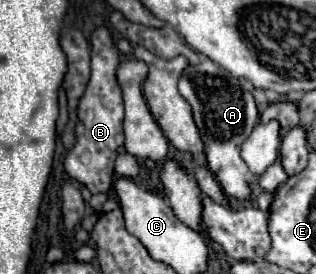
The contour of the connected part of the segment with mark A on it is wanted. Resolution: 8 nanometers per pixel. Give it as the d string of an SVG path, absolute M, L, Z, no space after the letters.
M204 58L196 66L188 66L180 74L178 92L192 106L192 116L204 142L208 168L216 176L222 192L226 194L226 198L246 200L250 196L250 184L248 166L240 158L240 146L258 124L258 108L254 104L252 92L246 90L238 78L234 78L230 72L208 58Z

